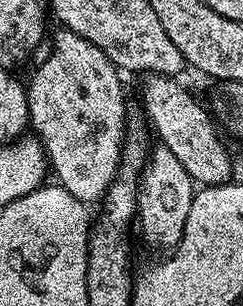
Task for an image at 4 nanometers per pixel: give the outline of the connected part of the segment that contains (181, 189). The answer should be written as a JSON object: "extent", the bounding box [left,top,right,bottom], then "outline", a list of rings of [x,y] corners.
{"extent":[137,143,196,250],"outline":[[[156,143],[148,151],[143,170],[139,173],[137,228],[138,231],[139,228],[143,231],[149,247],[167,248],[166,250],[179,247],[196,191],[196,185],[189,178],[189,174],[185,174],[185,166],[181,166],[181,161],[173,154],[173,150]]]}

